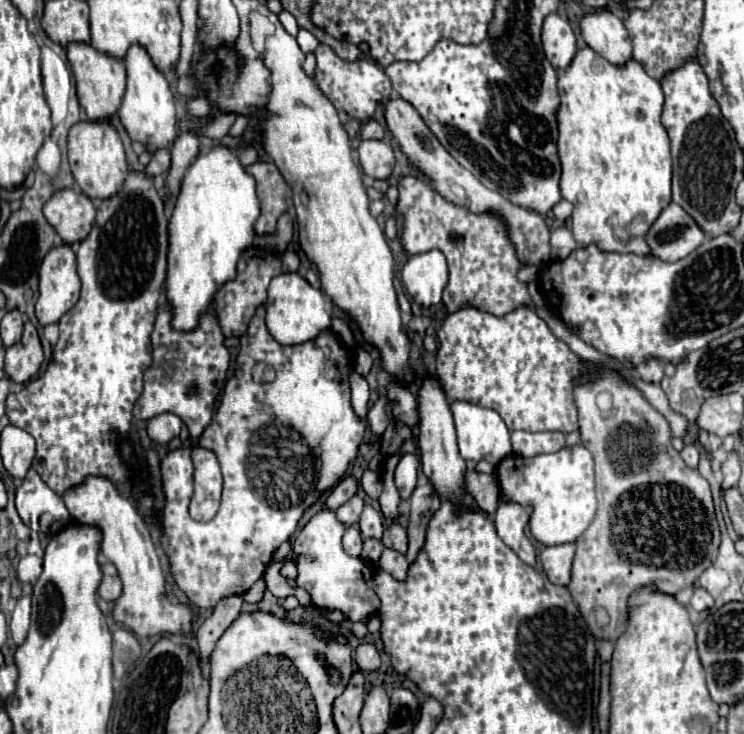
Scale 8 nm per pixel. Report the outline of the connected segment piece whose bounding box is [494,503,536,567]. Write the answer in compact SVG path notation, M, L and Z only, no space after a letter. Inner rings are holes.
M500 503L498 511L494 515L494 525L498 529L500 539L512 551L516 551L516 555L524 563L534 567L536 565L536 553L534 553L532 543L524 535L530 513L532 513L530 507L520 507L520 505L512 505L512 503Z

